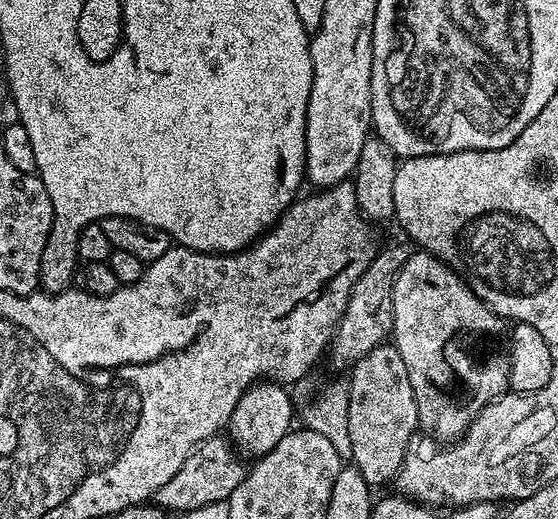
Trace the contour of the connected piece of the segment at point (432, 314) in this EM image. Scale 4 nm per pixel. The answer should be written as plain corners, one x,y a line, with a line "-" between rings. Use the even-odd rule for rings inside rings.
418,249
404,261
394,278
392,325
392,346
400,353
404,366
408,368
408,381
412,381
412,393
416,397
419,428
439,441
461,439
483,407
510,386
510,357
503,340
502,343
498,340
501,335
503,338
507,330
507,320
487,307
457,271
441,263
435,255
-
460,325
466,325
466,347
442,347
446,335

